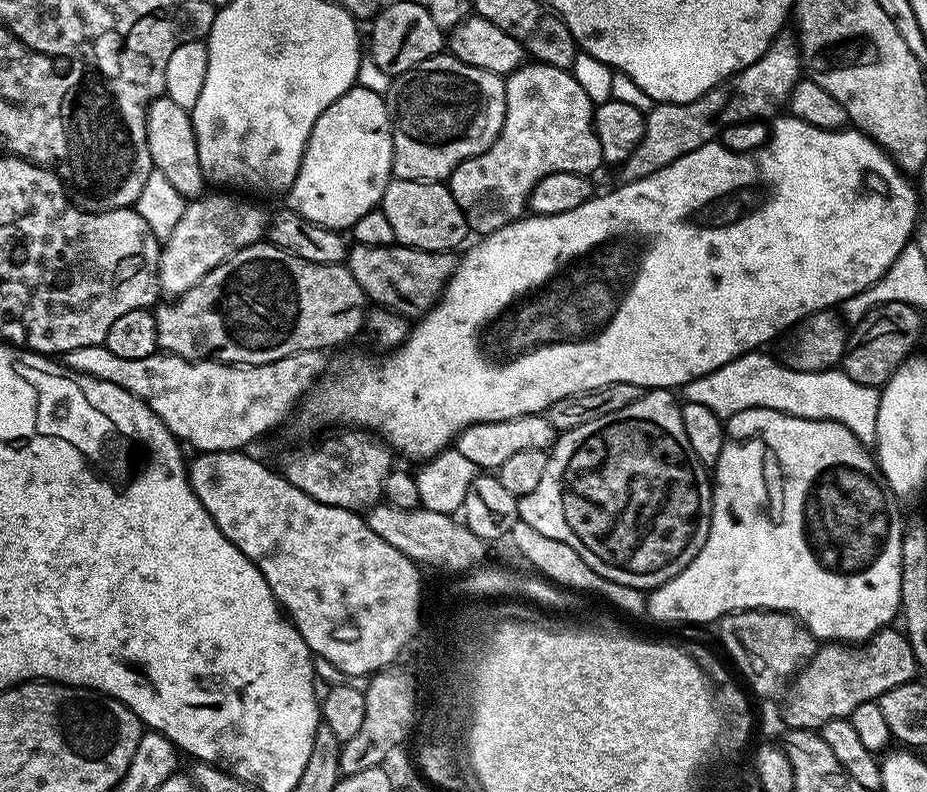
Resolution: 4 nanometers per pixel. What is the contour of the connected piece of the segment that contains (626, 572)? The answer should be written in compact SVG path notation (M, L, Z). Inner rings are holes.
M653 388L645 391L637 400L630 402L630 406L625 406L623 410L618 410L614 414L605 414L602 418L594 418L594 422L586 422L583 426L578 426L569 432L562 432L557 435L550 451L548 452L548 461L546 462L546 471L542 473L542 479L538 481L538 487L530 494L519 497L518 500L518 516L526 522L526 526L534 526L534 530L538 530L538 534L546 534L546 538L554 538L558 542L566 542L566 546L571 548L578 554L578 558L582 558L582 562L586 562L586 566L590 566L590 570L598 570L598 574L602 574L602 578L606 578L610 582L618 582L622 586L630 586L641 590L651 590L657 588L659 584L665 584L670 578L674 578L682 571L691 560L693 560L702 550L702 546L708 537L710 530L710 522L712 521L712 484L710 476L706 473L705 465L698 462L698 458L694 454L694 450L690 450L690 441L686 439L686 426L682 426L682 414L680 413L681 405L676 404L677 393L667 388Z

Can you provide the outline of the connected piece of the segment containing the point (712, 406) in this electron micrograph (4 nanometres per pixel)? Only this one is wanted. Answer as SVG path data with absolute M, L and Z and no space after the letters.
M764 350L747 352L726 362L726 366L718 366L718 370L710 374L694 378L689 384L683 385L683 399L690 404L706 406L706 410L714 410L714 414L721 418L742 414L742 410L765 408L794 418L838 422L860 439L861 444L875 445L880 401L877 389L854 382L854 378L847 376L839 367L811 372L787 363L779 364L766 353Z

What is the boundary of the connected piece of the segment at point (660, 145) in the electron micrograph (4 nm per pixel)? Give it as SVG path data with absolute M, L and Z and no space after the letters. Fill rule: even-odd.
M787 34L775 36L770 42L766 54L762 54L762 58L758 58L758 62L746 66L741 72L736 72L730 79L723 80L706 94L702 94L702 98L694 98L694 102L686 102L685 104L657 103L652 106L652 109L647 109L642 142L638 142L638 146L630 154L630 158L624 160L622 165L623 179L630 181L646 178L650 174L670 166L670 162L674 162L702 146L713 143L719 137L716 136L719 132L724 132L727 128L734 127L735 124L748 124L751 120L771 121L787 105L788 95L792 93L794 86L801 78L802 61L797 37L795 35L787 36Z

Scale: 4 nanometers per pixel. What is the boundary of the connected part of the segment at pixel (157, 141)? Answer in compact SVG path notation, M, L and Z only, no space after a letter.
M166 95L160 96L148 107L146 142L150 146L153 169L166 174L166 178L170 178L170 186L174 186L180 196L195 198L205 195L206 181L202 162L198 162L198 142L189 109L178 106L178 102Z

